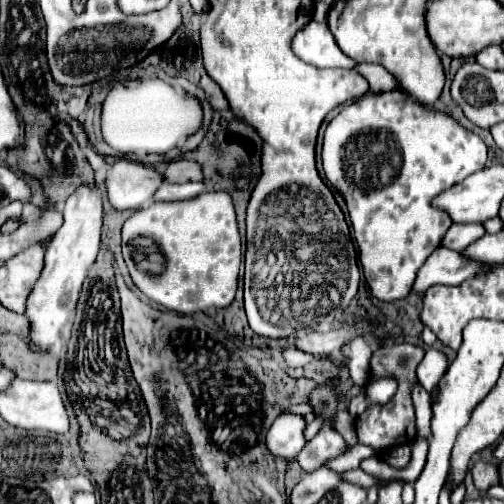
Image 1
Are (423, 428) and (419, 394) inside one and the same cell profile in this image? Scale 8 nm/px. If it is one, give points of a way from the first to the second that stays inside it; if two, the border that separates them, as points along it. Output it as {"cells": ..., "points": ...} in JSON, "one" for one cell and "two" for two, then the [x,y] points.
{"cells":"one","points":[[423,410]]}

